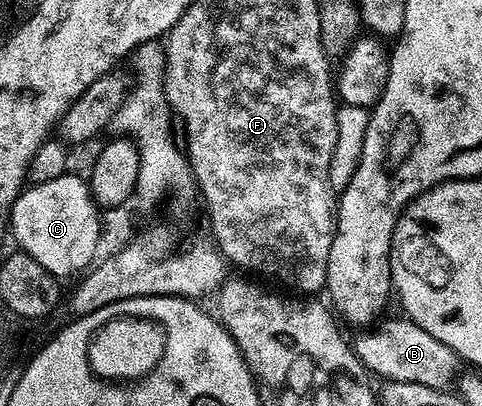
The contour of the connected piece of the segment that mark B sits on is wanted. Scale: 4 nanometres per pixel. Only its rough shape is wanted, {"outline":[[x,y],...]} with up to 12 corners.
{"outline":[[404,316],[354,338],[377,379],[444,390],[456,355]]}

